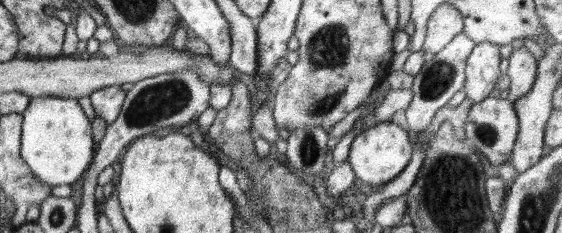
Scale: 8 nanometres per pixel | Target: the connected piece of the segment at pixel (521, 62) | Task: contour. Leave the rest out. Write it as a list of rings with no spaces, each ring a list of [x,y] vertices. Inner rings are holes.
[[[525,47],[515,49],[508,60],[507,77],[510,79],[510,93],[507,100],[514,104],[535,84],[537,62]]]

